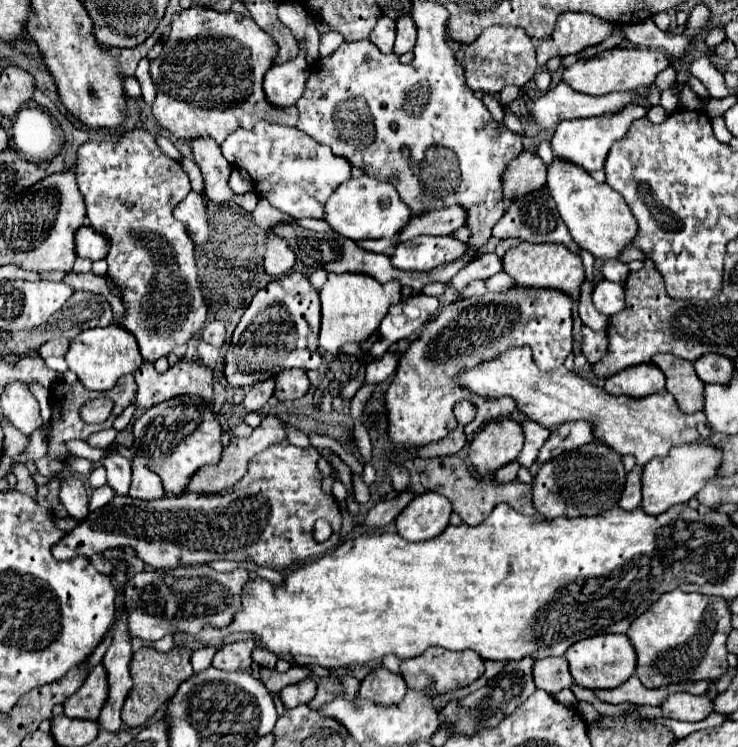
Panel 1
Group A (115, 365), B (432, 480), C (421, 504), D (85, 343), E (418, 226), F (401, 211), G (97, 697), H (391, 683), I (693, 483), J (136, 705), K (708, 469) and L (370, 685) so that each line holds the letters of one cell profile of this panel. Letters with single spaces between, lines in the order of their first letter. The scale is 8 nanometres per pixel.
A D
B
C
E
F
G
H L
I K
J

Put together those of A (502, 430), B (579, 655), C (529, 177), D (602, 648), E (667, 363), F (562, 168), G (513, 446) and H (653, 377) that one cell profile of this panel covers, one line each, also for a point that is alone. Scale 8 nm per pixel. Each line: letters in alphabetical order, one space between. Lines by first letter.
A G
B D
C
E
F
H

